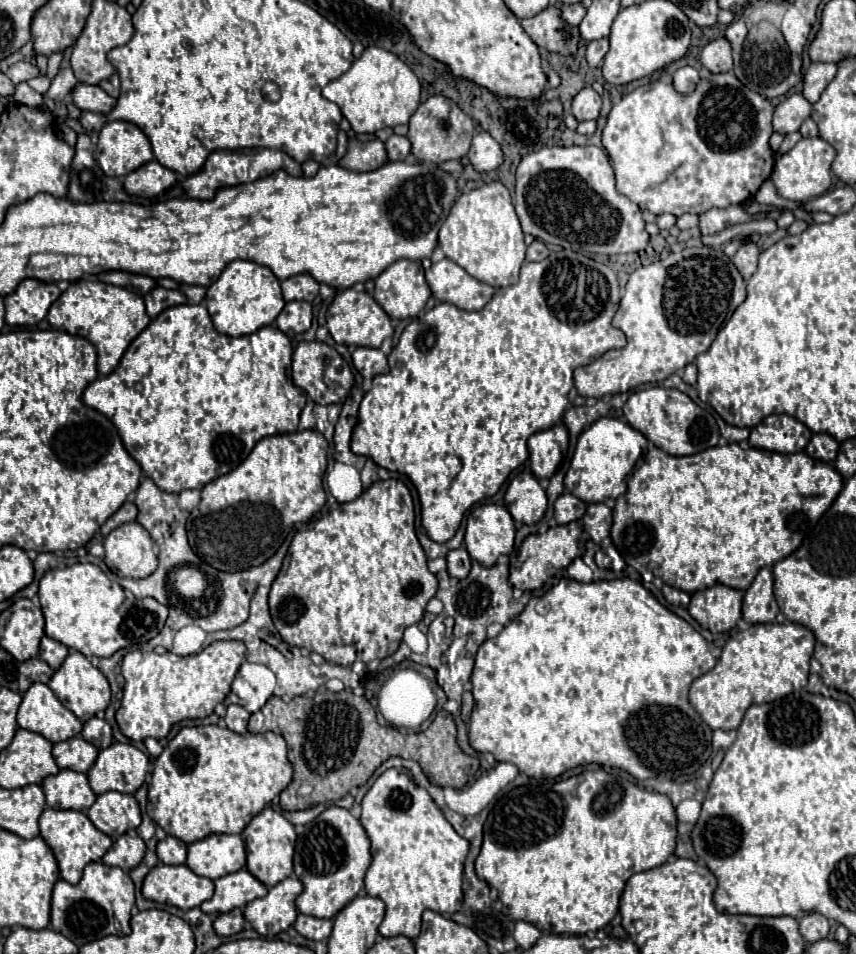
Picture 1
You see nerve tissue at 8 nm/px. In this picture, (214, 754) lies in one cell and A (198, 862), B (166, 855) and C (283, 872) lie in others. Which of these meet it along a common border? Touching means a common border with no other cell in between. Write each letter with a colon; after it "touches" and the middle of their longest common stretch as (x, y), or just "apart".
A: touches (214, 833)
B: touches (177, 837)
C: touches (253, 817)

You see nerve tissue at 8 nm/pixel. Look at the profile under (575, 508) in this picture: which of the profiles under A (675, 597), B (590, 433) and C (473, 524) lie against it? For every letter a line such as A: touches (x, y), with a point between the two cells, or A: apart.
A: apart
B: touches (576, 496)
C: apart

